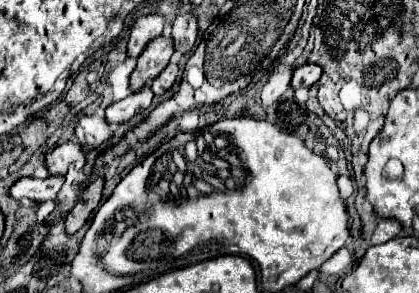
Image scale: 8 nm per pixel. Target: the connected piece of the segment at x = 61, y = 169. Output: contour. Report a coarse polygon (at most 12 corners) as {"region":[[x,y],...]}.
{"region":[[65,142],[47,154],[49,174],[83,170],[85,152]]}

